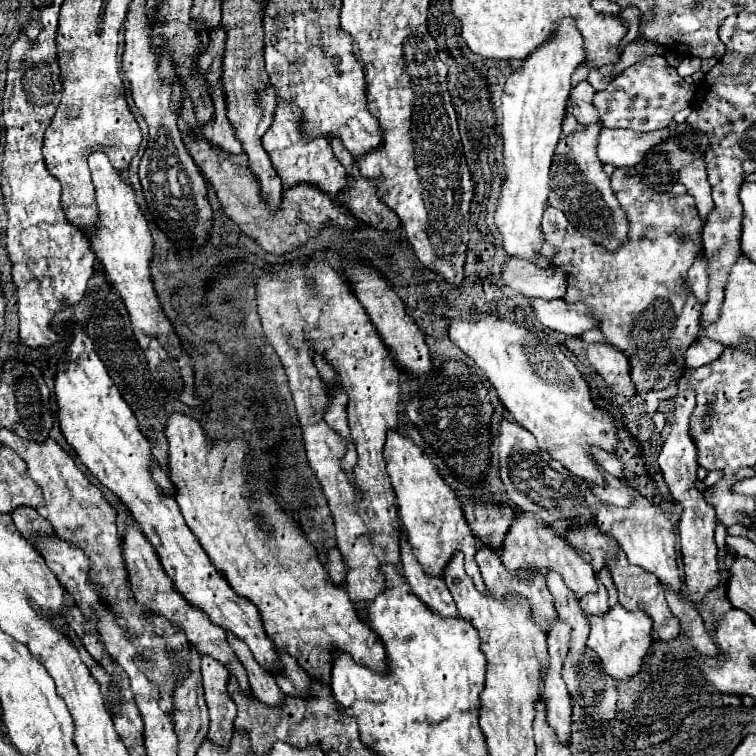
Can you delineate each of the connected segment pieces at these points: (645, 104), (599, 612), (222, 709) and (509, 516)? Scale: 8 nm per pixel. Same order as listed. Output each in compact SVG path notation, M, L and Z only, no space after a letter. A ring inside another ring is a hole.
M650 56L614 78L606 90L596 92L594 104L600 112L604 128L630 128L636 132L650 132L666 128L674 114L688 108L692 100L692 86L672 68L664 56Z
M600 584L600 590L596 594L590 594L590 596L584 596L584 602L580 602L582 606L582 612L592 618L592 616L604 616L606 610L610 608L608 606L608 594L604 590L604 586Z
M202 658L200 670L204 678L204 698L210 712L208 738L218 746L228 748L234 734L232 724L236 718L236 706L226 690L230 672L212 658Z
M472 500L462 502L464 516L472 534L492 546L492 550L502 550L502 538L514 520L514 514L508 504L476 504Z

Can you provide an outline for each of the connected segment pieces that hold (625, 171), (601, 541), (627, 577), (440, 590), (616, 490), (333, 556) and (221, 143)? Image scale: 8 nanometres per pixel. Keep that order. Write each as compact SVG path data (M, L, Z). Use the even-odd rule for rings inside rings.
M616 168L612 174L612 190L628 214L630 220L630 240L620 246L616 252L608 252L598 244L592 244L586 236L582 236L566 216L548 206L542 216L542 234L544 242L552 244L556 254L552 264L562 268L568 276L568 292L566 302L576 304L584 302L590 312L600 320L600 330L606 336L608 344L614 344L622 350L632 364L632 380L638 394L648 394L650 390L666 388L674 378L680 378L686 370L684 352L696 340L700 326L700 306L694 298L694 292L688 288L686 274L692 262L704 256L702 246L702 220L696 212L694 198L688 194L664 194L650 190L636 174L634 168Z
M578 526L568 530L566 540L578 550L578 554L588 556L588 562L596 572L606 568L606 564L616 558L616 540L608 534L602 534L596 526Z
M618 550L618 558L608 564L608 570L610 570L612 578L614 578L616 588L618 588L618 602L620 602L626 610L630 610L630 612L634 612L634 610L646 612L646 614L654 620L654 636L656 636L658 640L670 642L670 640L674 640L674 638L680 636L678 618L670 612L668 602L666 602L666 598L664 598L664 590L662 590L658 578L654 578L654 574L648 574L648 572L640 570L638 566L632 566L632 564L626 560L626 556L622 554L622 550Z
M402 536L402 550L400 552L402 552L402 572L408 580L414 596L418 596L424 606L434 610L434 614L444 616L444 618L456 618L458 616L456 604L454 604L452 594L448 592L444 580L430 578L424 574L424 570L416 562L412 548L410 548L408 540L404 540L404 536Z
M604 472L604 478L608 480L608 486L596 486L596 484L590 484L592 486L592 492L606 504L614 504L614 506L628 506L632 500L634 500L634 494L628 492L628 486L626 482L610 476Z
M338 548L330 550L326 568L328 568L328 574L334 580L334 584L344 584L344 580L346 580L346 566L342 564L342 554L340 554Z
M214 84L210 96L215 107L214 120L202 128L202 136L208 138L212 146L218 146L228 154L240 154L243 150L242 144L236 139L234 129L226 118L226 100L222 84Z

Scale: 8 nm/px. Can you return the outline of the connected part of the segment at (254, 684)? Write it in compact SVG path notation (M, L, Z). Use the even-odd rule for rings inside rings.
M228 634L228 644L232 646L232 650L238 656L238 660L242 662L242 666L246 668L254 698L258 698L260 702L266 702L268 706L278 706L278 702L282 702L282 692L276 686L276 680L272 678L272 674L268 674L266 670L262 670L258 666L258 662L250 654L250 648L244 646L244 642L238 640L234 634Z

